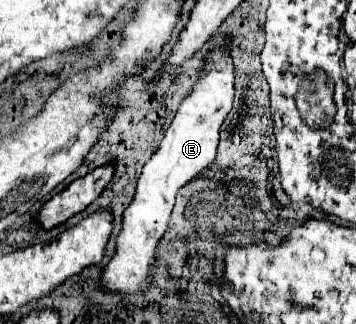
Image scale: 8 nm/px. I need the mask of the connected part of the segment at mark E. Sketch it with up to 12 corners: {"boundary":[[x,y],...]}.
{"boundary":[[226,45],[182,101],[126,207],[100,289],[138,293],[180,187],[232,109]]}

